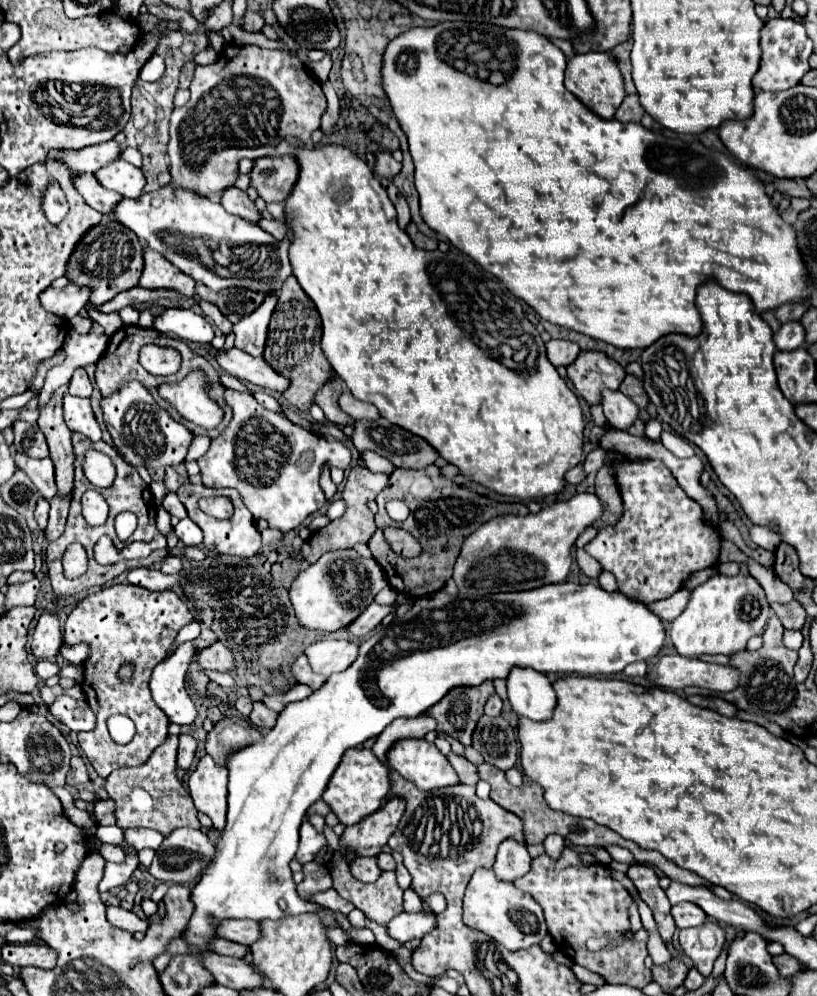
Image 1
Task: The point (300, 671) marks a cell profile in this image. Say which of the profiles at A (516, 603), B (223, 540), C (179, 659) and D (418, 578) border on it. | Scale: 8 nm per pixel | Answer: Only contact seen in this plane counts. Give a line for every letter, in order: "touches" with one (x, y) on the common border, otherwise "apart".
A: touches (321, 685)
B: apart
C: apart
D: apart

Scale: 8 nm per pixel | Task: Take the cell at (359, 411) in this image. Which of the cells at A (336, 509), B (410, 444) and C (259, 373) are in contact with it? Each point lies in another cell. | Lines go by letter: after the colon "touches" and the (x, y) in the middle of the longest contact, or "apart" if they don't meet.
A: apart
B: touches (368, 419)
C: apart

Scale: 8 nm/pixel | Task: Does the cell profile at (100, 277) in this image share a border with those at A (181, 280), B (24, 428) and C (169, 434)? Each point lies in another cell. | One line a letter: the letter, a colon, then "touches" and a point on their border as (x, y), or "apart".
A: touches (142, 263)
B: apart
C: apart

